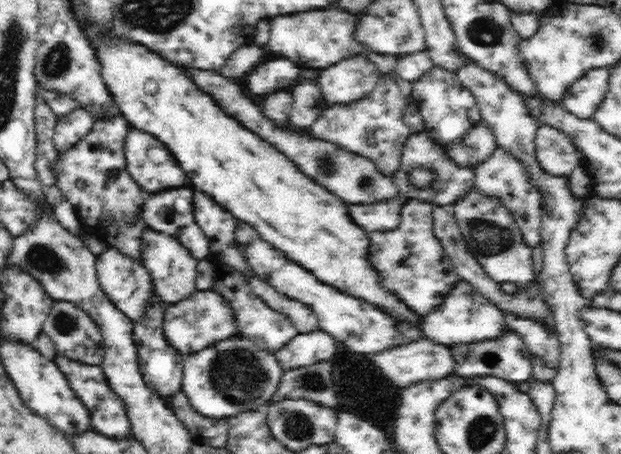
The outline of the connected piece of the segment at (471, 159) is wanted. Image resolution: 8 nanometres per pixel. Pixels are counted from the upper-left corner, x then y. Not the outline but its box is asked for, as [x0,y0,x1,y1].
[446,123,496,166]

